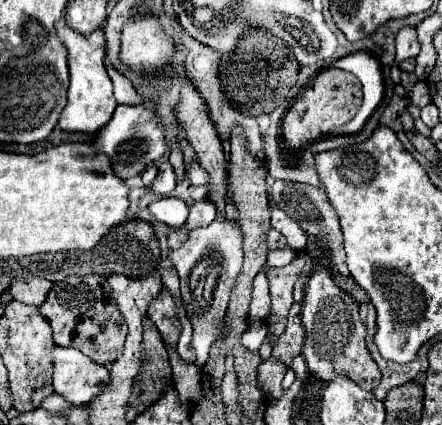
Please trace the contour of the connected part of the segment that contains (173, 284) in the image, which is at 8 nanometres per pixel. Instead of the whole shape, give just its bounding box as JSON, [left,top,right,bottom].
[162,270,183,303]

